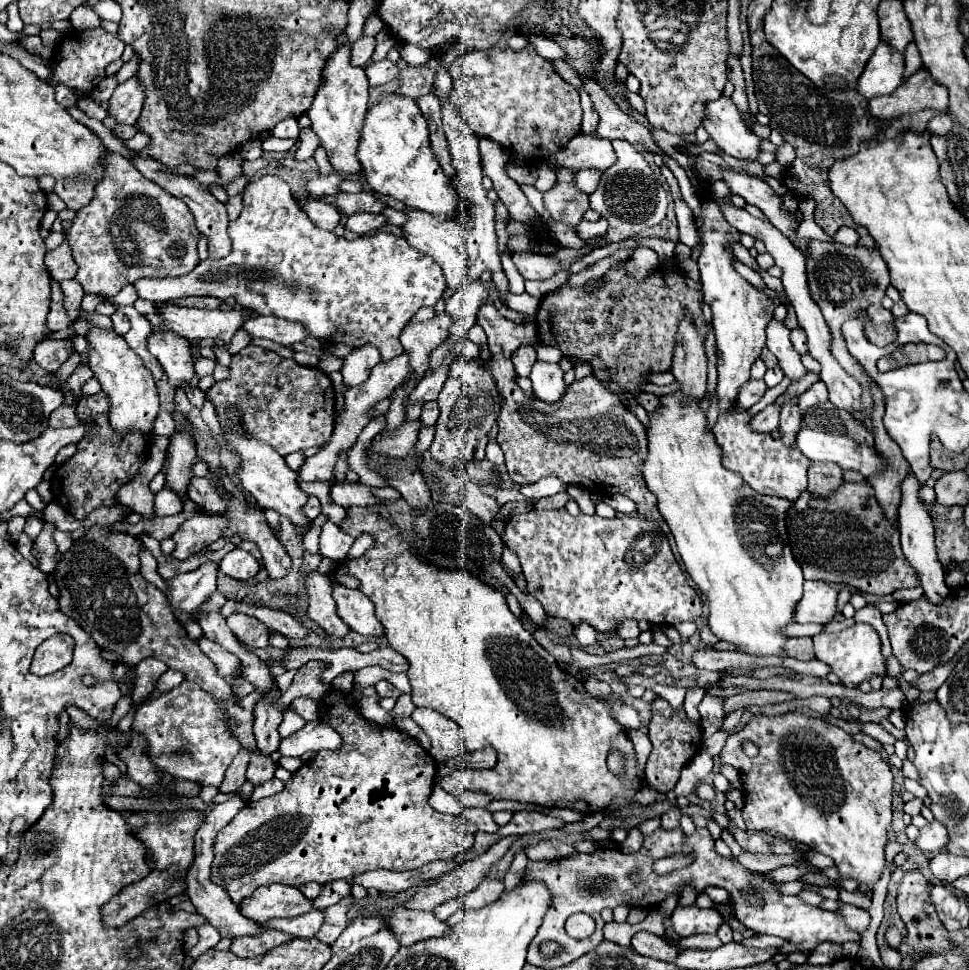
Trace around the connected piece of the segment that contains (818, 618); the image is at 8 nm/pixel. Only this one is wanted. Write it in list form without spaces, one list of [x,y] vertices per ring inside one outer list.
[[[805,581],[803,597],[793,613],[795,623],[827,625],[837,615],[837,589],[825,581]]]

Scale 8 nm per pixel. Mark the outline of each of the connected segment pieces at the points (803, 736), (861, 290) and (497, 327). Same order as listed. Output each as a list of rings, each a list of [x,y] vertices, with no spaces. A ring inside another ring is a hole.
[[[791,711],[791,713],[785,713],[785,715],[777,715],[777,717],[765,717],[765,715],[751,717],[739,731],[735,731],[727,737],[727,743],[721,749],[719,759],[721,759],[721,763],[733,765],[741,775],[743,795],[745,795],[745,807],[741,809],[741,813],[743,813],[743,819],[745,819],[745,825],[747,825],[749,831],[771,831],[771,833],[777,833],[779,837],[795,839],[797,843],[803,843],[803,845],[807,845],[807,847],[811,847],[811,849],[815,849],[823,855],[829,855],[835,861],[841,877],[857,879],[859,885],[875,885],[875,881],[881,877],[881,873],[885,869],[885,843],[887,843],[887,827],[891,825],[891,793],[893,793],[893,773],[891,773],[889,765],[879,757],[879,753],[875,753],[873,749],[853,741],[853,737],[849,733],[831,725],[825,719],[817,719],[817,717],[805,715],[801,711]],[[743,739],[749,739],[759,747],[759,753],[755,757],[743,755],[743,751],[741,751]]]
[[[811,241],[809,255],[807,255],[807,277],[809,277],[811,297],[817,301],[817,305],[823,311],[823,317],[825,317],[827,325],[831,327],[833,355],[841,363],[841,367],[845,371],[849,371],[863,385],[863,405],[865,405],[863,413],[871,413],[873,411],[873,401],[871,401],[871,393],[869,393],[869,387],[867,387],[867,373],[847,351],[847,345],[845,345],[845,339],[843,339],[843,333],[841,333],[841,323],[845,319],[853,317],[855,313],[867,309],[871,303],[881,303],[883,301],[885,289],[889,285],[887,265],[881,259],[879,251],[867,251],[865,247],[859,247],[859,245],[847,247],[847,245],[841,245],[837,241],[829,241],[829,243]]]
[[[487,303],[477,311],[477,323],[485,329],[491,351],[491,361],[485,363],[485,371],[493,375],[501,395],[497,441],[505,453],[505,465],[513,483],[529,485],[541,477],[555,475],[565,483],[579,485],[601,497],[621,493],[637,503],[643,517],[661,523],[663,517],[657,511],[657,497],[645,487],[641,475],[641,465],[647,455],[645,427],[629,409],[625,409],[621,399],[601,381],[589,383],[589,375],[581,381],[573,381],[561,397],[561,403],[541,403],[537,397],[529,397],[523,389],[515,387],[511,355],[519,345],[533,343],[537,329],[505,319],[493,303]]]

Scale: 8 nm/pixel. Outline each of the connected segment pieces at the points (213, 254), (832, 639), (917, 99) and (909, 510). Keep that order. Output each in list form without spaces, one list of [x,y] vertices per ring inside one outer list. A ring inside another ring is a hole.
[[[135,153],[135,159],[133,159],[133,165],[137,171],[141,171],[147,179],[153,179],[155,183],[159,183],[165,191],[169,191],[171,195],[177,195],[181,201],[187,203],[187,207],[191,209],[191,213],[195,215],[195,223],[197,223],[197,229],[203,237],[207,237],[207,247],[209,247],[209,259],[221,259],[225,257],[227,253],[231,253],[231,239],[227,235],[227,225],[229,225],[229,219],[227,219],[227,209],[223,203],[219,203],[209,191],[205,191],[195,179],[191,177],[185,177],[185,175],[171,175],[171,173],[163,173],[159,171],[163,165],[155,159],[141,159],[137,153]]]
[[[855,623],[849,629],[843,629],[841,633],[819,633],[813,637],[815,643],[815,657],[829,663],[833,673],[843,681],[845,687],[857,687],[863,679],[871,675],[881,675],[885,677],[885,667],[883,667],[883,657],[881,657],[881,641],[877,631],[871,625],[865,623]]]
[[[919,69],[905,79],[893,95],[879,95],[869,101],[871,115],[879,119],[895,119],[903,113],[935,109],[947,113],[947,89],[931,79],[927,69]]]
[[[909,471],[907,479],[901,485],[901,505],[899,505],[899,531],[901,531],[901,547],[903,553],[907,557],[907,561],[917,569],[919,579],[921,579],[921,587],[925,591],[925,597],[929,599],[929,603],[937,605],[945,601],[945,595],[949,593],[947,585],[945,585],[945,573],[943,567],[937,559],[935,553],[935,537],[933,537],[933,521],[929,517],[929,513],[925,511],[921,499],[919,499],[919,489],[921,483],[915,479],[915,475]]]

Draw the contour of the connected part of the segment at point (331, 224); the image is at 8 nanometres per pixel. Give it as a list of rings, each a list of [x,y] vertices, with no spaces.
[[[311,199],[311,201],[305,201],[303,205],[305,213],[309,215],[309,219],[317,225],[317,227],[323,227],[325,231],[333,231],[339,221],[341,221],[341,215],[337,209],[329,207],[327,203],[321,203],[317,199]]]

